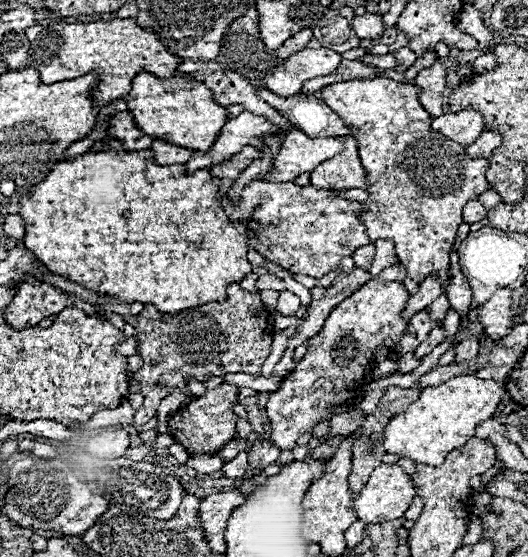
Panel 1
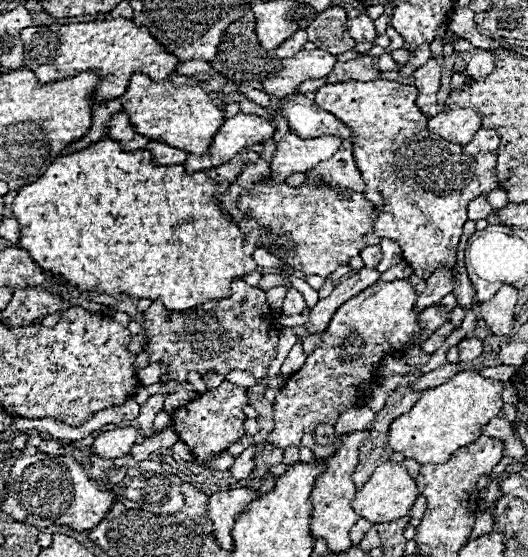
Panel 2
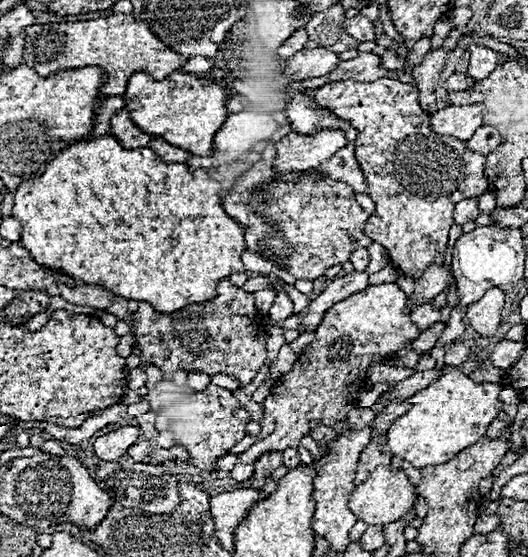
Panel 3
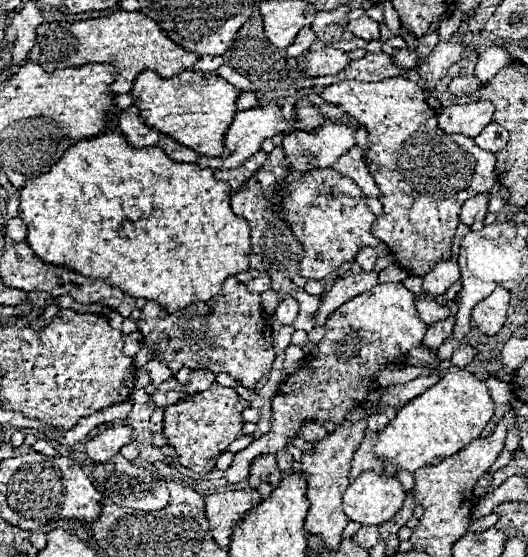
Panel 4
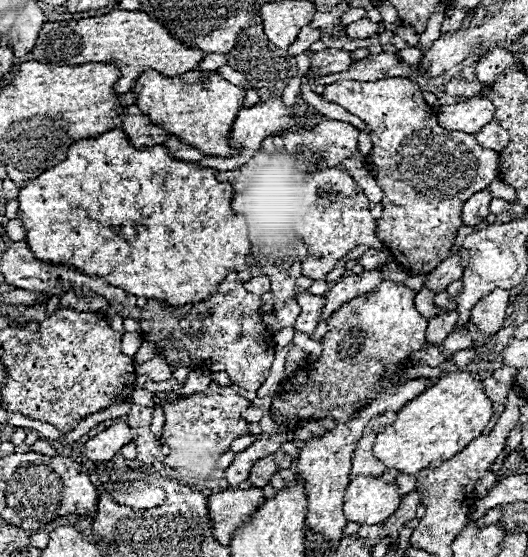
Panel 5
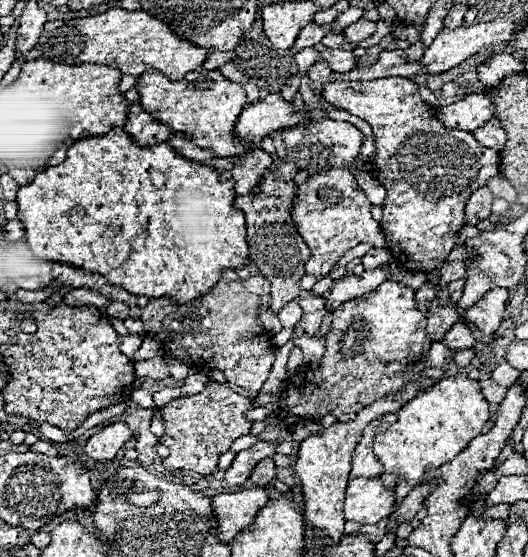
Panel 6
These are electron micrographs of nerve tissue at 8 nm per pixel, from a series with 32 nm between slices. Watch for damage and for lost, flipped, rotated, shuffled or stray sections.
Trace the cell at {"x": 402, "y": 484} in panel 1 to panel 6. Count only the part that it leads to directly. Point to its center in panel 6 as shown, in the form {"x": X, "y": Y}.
{"x": 366, "y": 501}

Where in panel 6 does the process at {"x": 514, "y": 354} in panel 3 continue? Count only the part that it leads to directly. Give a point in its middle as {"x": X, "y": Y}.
{"x": 521, "y": 354}

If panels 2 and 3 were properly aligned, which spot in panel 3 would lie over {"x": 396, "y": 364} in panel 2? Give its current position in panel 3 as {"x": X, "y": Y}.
{"x": 384, "y": 367}

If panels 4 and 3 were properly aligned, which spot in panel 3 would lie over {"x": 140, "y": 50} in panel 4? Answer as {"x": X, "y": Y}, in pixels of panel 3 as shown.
{"x": 134, "y": 51}

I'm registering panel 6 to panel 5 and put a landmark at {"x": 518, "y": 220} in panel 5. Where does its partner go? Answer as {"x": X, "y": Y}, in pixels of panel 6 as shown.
{"x": 518, "y": 220}

